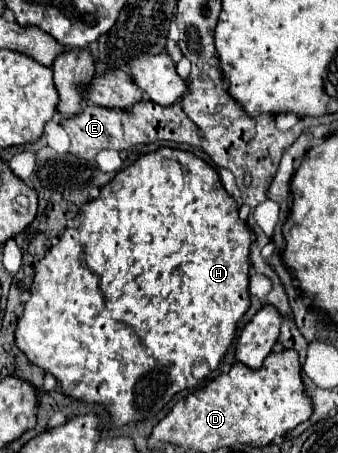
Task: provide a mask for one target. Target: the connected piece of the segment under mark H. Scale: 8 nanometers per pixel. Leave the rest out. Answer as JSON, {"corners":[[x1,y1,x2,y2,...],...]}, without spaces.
{"corners":[[159,148,141,156,135,164,117,172,117,176,101,188,99,198,81,206,79,214,73,218,73,224,61,234,59,242,49,248,43,260,37,262,35,278,31,284,31,298,25,302,23,314,17,320,17,348,27,356,29,364,53,374,61,384,63,394,89,404,103,404,111,414,111,424,117,428,155,416,177,392,197,386,199,380,191,374,195,364,205,362,211,370,217,370,221,358,235,338,237,322,249,308,249,248,253,232,245,222,239,220,237,212,237,204,225,192,217,172,195,154,173,148]]}

